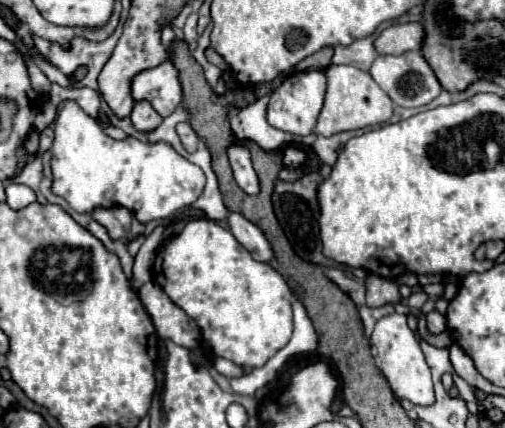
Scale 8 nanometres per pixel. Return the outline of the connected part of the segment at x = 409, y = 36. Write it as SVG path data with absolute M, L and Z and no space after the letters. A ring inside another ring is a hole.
M404 23L386 27L374 41L374 47L380 55L402 55L406 51L418 51L422 47L424 29L420 23Z

